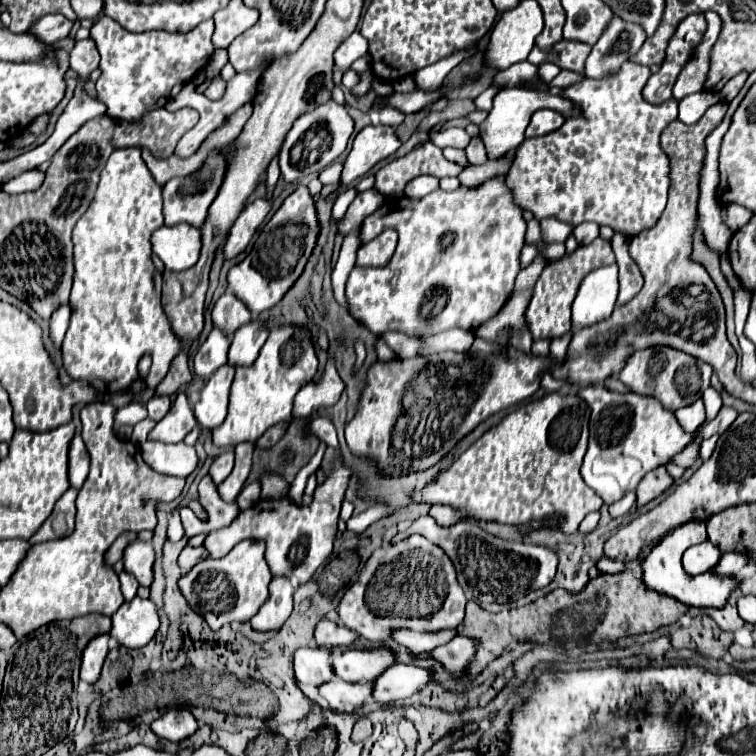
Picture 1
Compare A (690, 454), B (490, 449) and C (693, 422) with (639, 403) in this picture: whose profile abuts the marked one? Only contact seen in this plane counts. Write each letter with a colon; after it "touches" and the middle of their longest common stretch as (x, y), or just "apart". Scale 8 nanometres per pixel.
A: touches (679, 452)
B: touches (586, 449)
C: touches (680, 424)

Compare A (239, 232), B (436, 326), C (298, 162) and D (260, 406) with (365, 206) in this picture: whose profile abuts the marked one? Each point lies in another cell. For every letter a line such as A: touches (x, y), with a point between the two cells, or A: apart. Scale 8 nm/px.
A: apart
B: touches (373, 212)
C: apart
D: apart

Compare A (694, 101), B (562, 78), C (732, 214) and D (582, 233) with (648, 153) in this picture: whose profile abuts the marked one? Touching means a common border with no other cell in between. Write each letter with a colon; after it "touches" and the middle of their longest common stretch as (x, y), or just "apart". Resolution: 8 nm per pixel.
A: touches (678, 109)
B: touches (573, 83)
C: apart
D: touches (589, 221)

